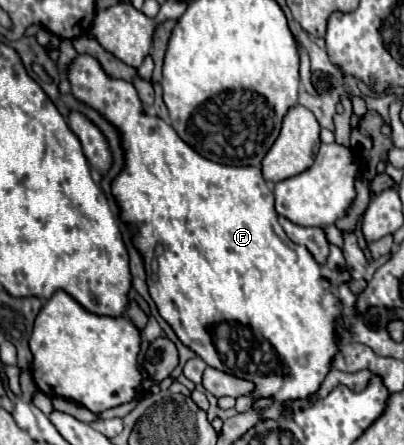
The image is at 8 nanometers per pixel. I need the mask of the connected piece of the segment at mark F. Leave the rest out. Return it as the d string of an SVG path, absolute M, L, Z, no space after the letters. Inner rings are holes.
M79 54L69 64L69 82L71 82L71 92L77 100L97 108L123 134L123 148L125 148L125 160L127 162L125 162L123 172L113 180L113 196L117 198L117 202L121 206L121 220L133 224L135 230L137 230L133 242L135 242L135 248L139 250L139 254L143 258L145 272L147 272L149 294L155 300L155 304L159 308L159 314L171 324L171 328L177 332L181 342L185 346L189 346L197 356L201 356L211 368L217 368L221 372L227 372L227 374L233 374L237 378L253 382L253 386L255 386L253 394L237 398L237 406L235 406L237 412L249 412L257 398L275 398L275 402L279 402L279 404L313 398L315 392L319 390L321 382L325 380L327 372L331 370L335 354L339 352L339 328L341 328L341 320L343 320L341 300L337 298L337 294L333 290L333 284L323 276L323 272L321 272L323 266L313 258L313 254L309 254L309 250L305 246L299 246L299 244L295 244L287 238L285 230L281 228L281 224L277 220L277 212L275 212L275 206L273 206L273 192L263 182L261 170L255 168L255 166L223 166L223 164L215 164L215 162L205 160L203 156L199 156L193 148L189 148L177 136L177 132L167 122L163 122L157 116L145 114L143 104L137 96L137 90L135 90L133 82L109 78L103 72L101 64L89 54Z

